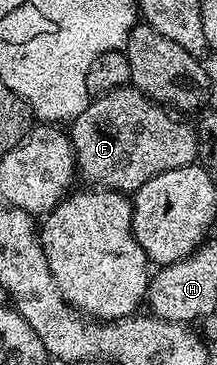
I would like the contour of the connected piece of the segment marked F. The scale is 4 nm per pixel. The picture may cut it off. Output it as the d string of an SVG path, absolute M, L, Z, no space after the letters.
M127 87L95 97L82 113L73 118L74 126L69 126L70 142L74 144L76 169L90 180L94 187L115 189L117 193L132 195L148 179L156 179L164 171L176 171L176 167L188 167L199 160L199 140L195 126L181 121L167 106L146 97L138 89Z

